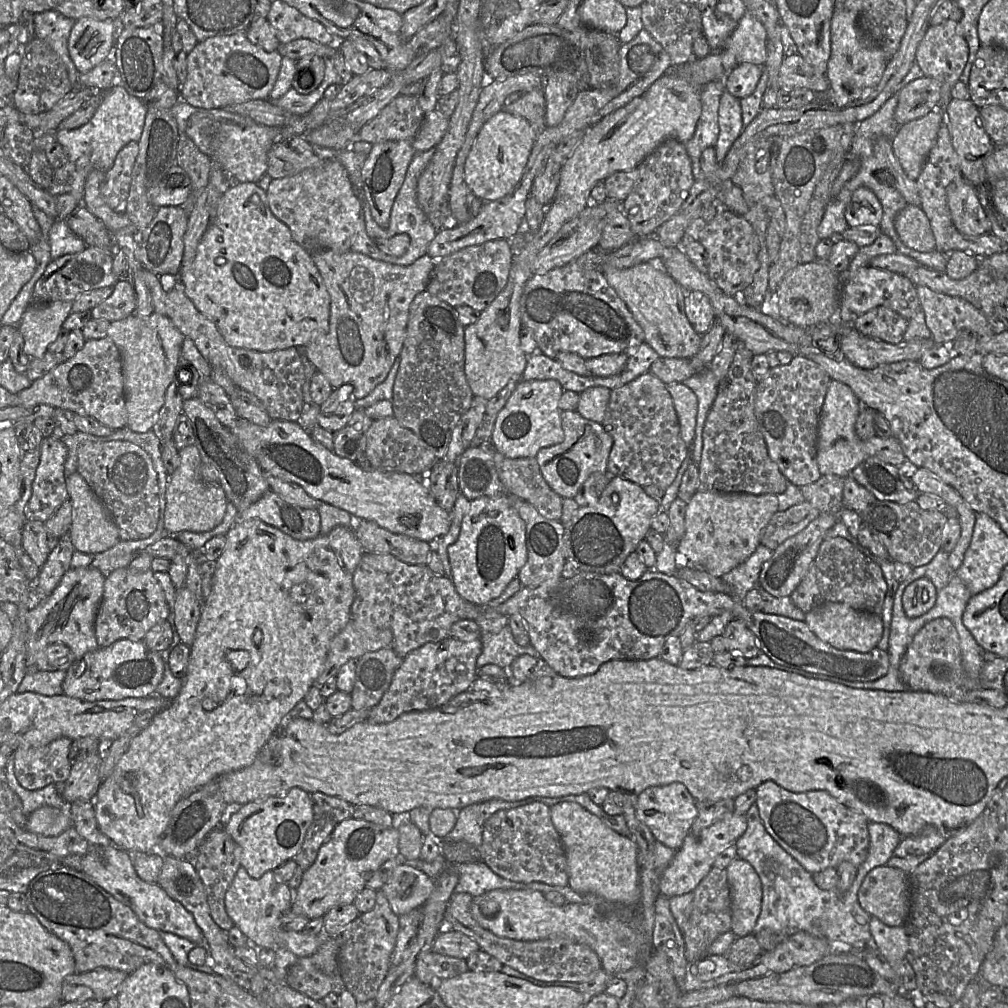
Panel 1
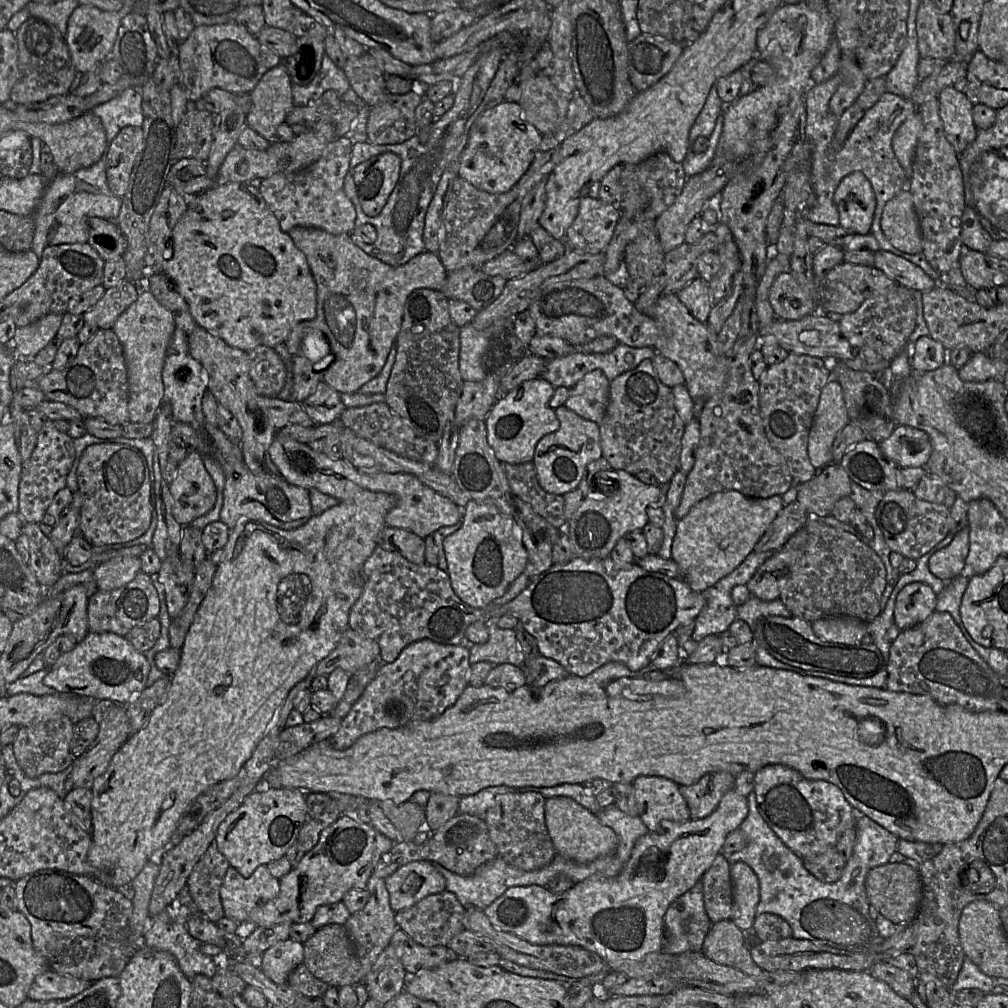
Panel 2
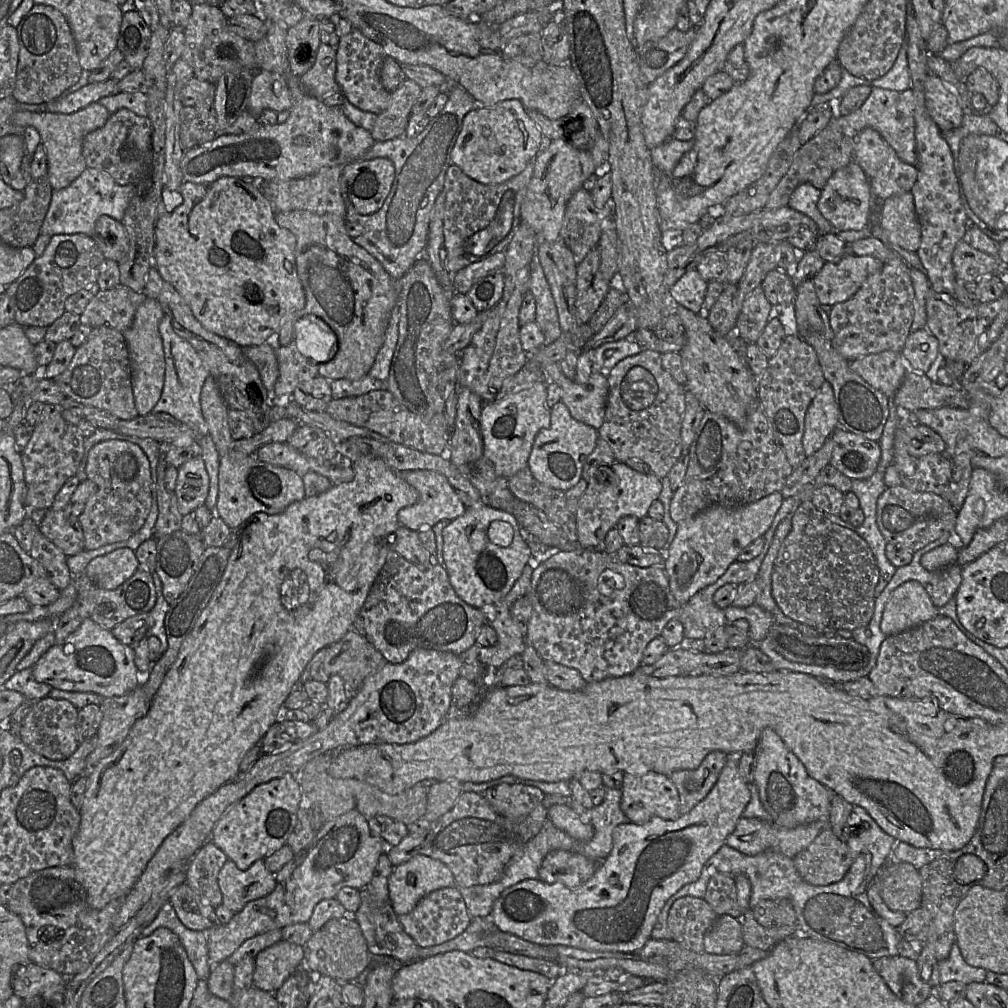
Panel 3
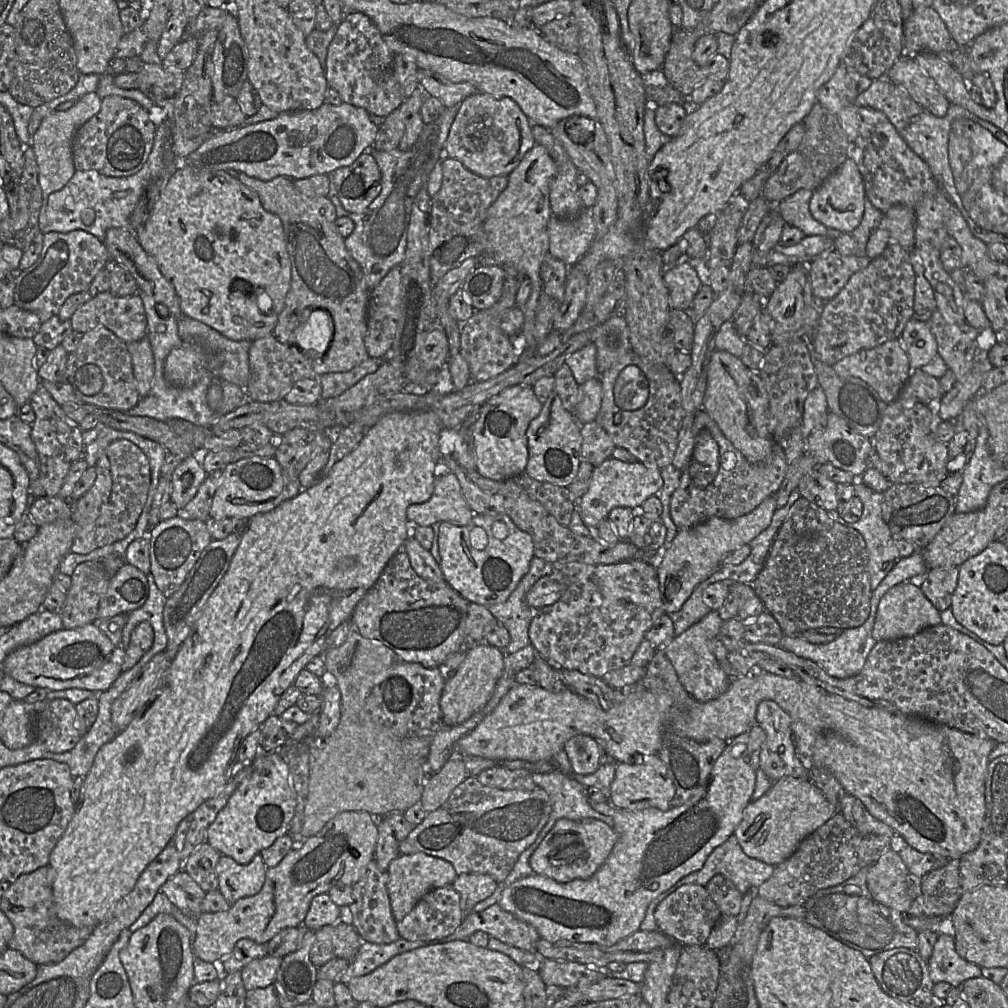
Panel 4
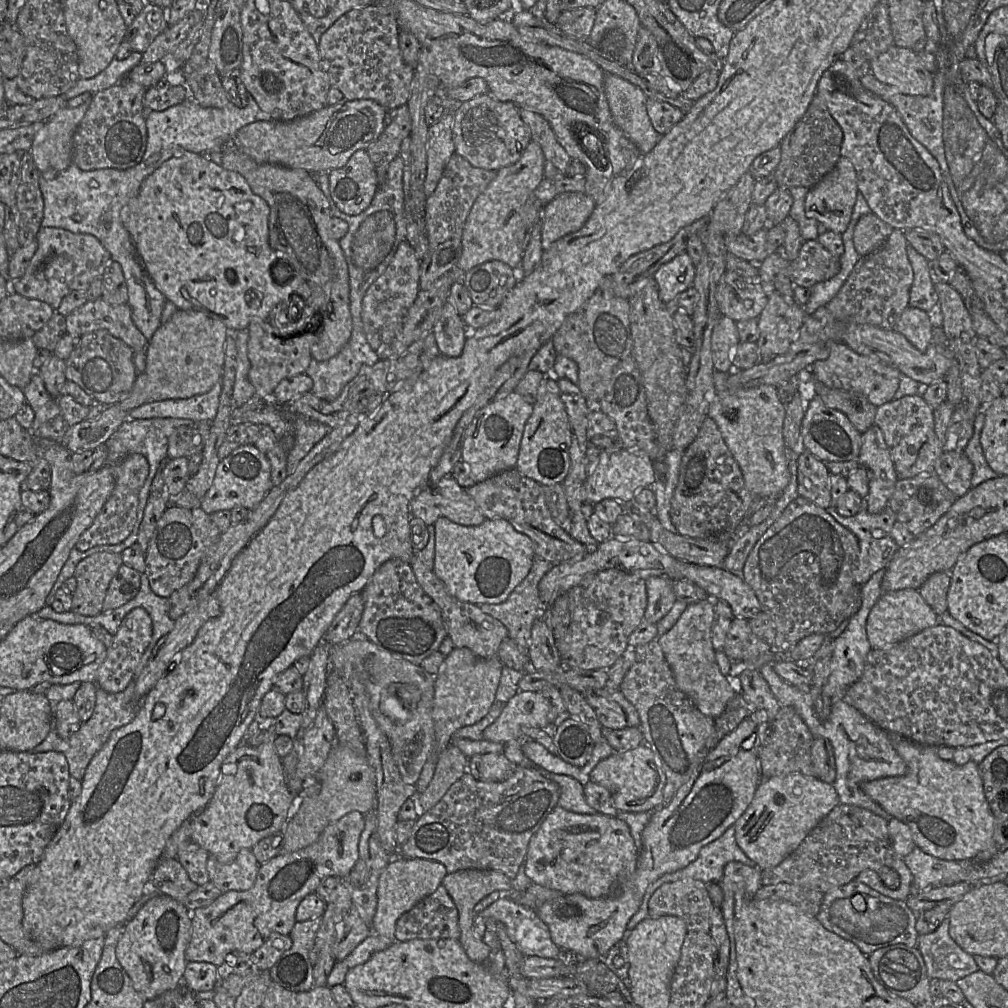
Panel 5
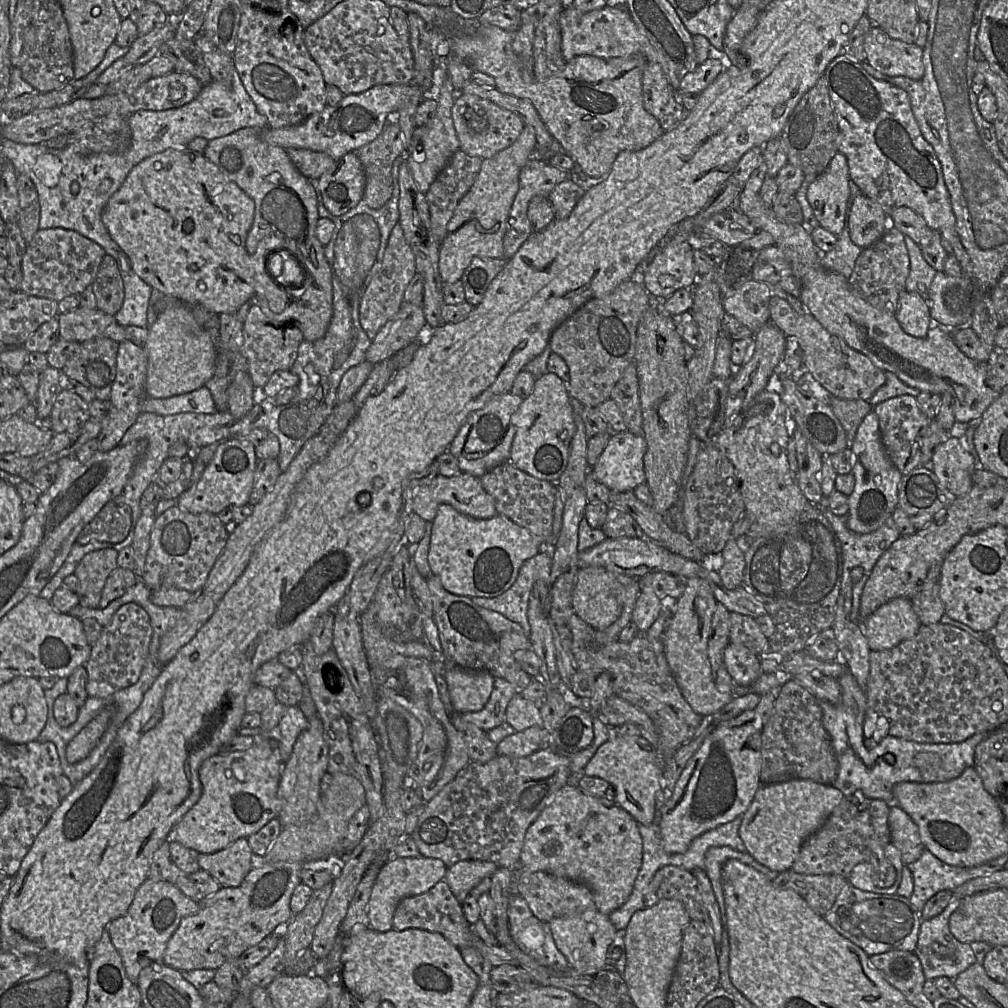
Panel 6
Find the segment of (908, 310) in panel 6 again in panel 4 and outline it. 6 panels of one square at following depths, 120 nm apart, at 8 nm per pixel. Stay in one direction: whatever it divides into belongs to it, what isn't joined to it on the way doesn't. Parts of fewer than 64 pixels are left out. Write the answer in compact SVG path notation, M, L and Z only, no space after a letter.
M911 318L898 340L908 355L911 372L929 364L938 355L936 338L926 321Z

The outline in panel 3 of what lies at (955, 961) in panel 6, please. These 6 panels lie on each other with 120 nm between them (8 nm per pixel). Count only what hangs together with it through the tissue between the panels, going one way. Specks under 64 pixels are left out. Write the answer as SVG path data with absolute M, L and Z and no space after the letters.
M957 943L952 946L947 959L938 961L938 969L941 983L958 981L967 985L986 981L987 970L967 964Z

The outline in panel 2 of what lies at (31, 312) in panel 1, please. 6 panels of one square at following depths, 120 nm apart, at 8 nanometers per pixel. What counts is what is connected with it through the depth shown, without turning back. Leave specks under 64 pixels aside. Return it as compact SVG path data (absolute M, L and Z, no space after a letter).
M47 314L29 325L17 327L12 339L17 356L34 357L50 340L61 325L63 314Z

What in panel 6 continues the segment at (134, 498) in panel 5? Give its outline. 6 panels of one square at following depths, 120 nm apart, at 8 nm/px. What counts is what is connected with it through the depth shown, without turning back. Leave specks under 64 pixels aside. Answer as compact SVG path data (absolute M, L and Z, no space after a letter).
M122 494L107 502L79 533L76 542L86 545L100 541L118 544L124 541L131 527L131 508Z

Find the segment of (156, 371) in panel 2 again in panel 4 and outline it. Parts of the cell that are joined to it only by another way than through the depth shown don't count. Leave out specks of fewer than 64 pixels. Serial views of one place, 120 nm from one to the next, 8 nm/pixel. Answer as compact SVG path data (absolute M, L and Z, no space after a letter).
M148 337L127 344L132 358L134 378L140 398L146 397L152 386L155 362Z

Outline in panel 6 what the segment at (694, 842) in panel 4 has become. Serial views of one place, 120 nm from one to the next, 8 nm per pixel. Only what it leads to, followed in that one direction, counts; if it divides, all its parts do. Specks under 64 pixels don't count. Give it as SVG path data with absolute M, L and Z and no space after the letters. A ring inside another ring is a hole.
M746 710L737 717L719 724L703 741L689 760L673 790L658 807L658 827L662 846L669 854L685 852L691 842L701 834L743 816L758 791L761 766L762 731L765 724L755 710ZM598 910L555 918L549 923L558 950L565 956L570 968L579 975L594 975L607 965L607 951L615 938L617 929L609 915Z

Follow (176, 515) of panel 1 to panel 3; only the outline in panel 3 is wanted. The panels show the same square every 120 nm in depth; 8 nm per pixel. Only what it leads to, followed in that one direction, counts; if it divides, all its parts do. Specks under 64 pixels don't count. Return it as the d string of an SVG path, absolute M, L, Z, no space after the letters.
M201 456L193 457L178 468L174 493L182 516L205 504L209 493L209 476Z

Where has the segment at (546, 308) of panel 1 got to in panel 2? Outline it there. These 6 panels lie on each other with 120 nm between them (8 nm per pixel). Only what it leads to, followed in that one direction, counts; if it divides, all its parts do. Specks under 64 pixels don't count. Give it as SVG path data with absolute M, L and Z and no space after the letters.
M603 275L554 283L542 288L527 310L534 319L536 333L561 338L572 346L581 346L607 335L631 347L655 348L659 338L659 327L655 320L638 312L623 288L613 285Z

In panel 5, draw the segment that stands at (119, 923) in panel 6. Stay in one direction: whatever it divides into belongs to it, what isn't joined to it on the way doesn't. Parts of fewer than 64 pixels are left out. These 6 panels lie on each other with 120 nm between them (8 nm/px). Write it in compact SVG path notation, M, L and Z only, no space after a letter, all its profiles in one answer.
M158 894L149 899L123 926L123 933L116 946L116 956L130 977L133 988L145 1000L154 1000L183 983L186 968L185 951L191 938L191 912L182 902L167 895Z

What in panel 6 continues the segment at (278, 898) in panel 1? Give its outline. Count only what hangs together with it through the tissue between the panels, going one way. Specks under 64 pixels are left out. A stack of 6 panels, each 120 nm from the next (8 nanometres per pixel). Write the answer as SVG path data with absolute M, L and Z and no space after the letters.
M239 838L215 853L199 853L201 870L213 877L221 887L237 887L250 872L252 851L246 838Z

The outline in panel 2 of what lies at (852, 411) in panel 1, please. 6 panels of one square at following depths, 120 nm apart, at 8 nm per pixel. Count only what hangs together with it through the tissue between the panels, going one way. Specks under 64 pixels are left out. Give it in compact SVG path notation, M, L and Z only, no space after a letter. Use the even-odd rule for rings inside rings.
M831 378L821 391L808 435L808 457L817 471L834 463L834 440L848 423L842 387ZM896 425L891 435L878 444L882 452L899 468L925 467L932 452L929 435L906 425Z

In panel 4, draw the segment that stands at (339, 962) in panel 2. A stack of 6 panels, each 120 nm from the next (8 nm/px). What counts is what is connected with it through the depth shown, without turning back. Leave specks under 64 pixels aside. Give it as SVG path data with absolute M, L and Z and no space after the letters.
M343 921L325 925L315 932L310 960L317 968L334 958L352 962L365 942L353 925Z

